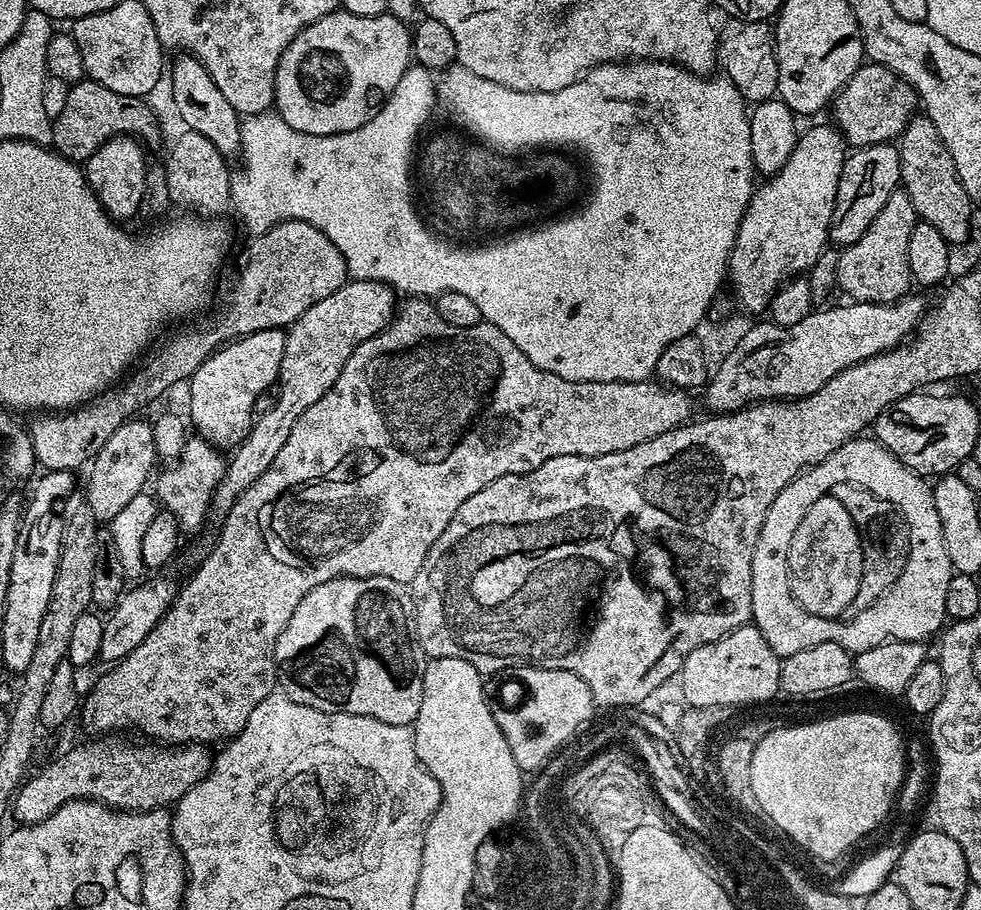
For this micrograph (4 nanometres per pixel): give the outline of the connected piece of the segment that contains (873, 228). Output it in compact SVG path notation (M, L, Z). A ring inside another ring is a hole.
M902 190L890 194L890 198L886 198L886 206L882 206L882 210L878 210L878 218L874 218L874 222L870 222L870 230L866 230L866 234L862 234L862 238L858 238L858 242L854 242L849 248L840 252L840 261L836 267L836 283L839 291L844 291L848 295L845 297L861 304L894 304L903 296L909 295L911 288L908 287L913 287L914 281L910 270L908 243L910 233L914 231L917 222L914 202L910 202L908 195Z

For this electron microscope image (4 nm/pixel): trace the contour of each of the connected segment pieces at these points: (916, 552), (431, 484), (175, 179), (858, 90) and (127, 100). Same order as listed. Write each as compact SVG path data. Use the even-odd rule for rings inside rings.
M857 438L847 440L830 458L815 464L813 468L806 468L799 476L795 476L770 502L770 510L766 510L766 518L762 522L762 530L758 534L758 546L754 546L754 562L750 566L750 602L752 603L751 623L770 642L770 650L778 657L798 654L798 650L810 650L810 646L819 646L821 642L838 642L850 653L865 652L874 646L882 646L890 640L918 640L928 642L932 635L945 627L946 624L946 589L954 575L950 554L946 554L946 542L942 534L942 522L938 518L938 506L934 506L934 494L932 484L925 477L918 475L914 470L910 470L886 446L882 446L875 438ZM860 480L860 484L865 484L869 488L874 488L875 493L880 496L887 496L888 500L897 501L900 508L903 508L907 515L907 525L909 526L909 557L907 567L904 571L904 580L896 584L896 589L892 591L892 596L888 596L884 603L877 605L873 613L865 614L862 620L846 622L845 624L837 619L824 619L814 617L799 605L798 601L792 597L791 588L788 585L787 572L787 550L790 547L790 538L794 535L794 530L798 527L798 522L806 515L812 503L823 496L829 495L838 482L855 482Z
M411 298L404 305L399 305L392 321L381 332L374 334L366 342L356 345L354 354L339 365L340 372L335 373L336 381L298 422L294 422L294 430L290 430L290 438L286 438L286 446L278 450L278 458L270 462L270 470L250 486L234 502L228 515L223 517L220 528L220 541L212 548L212 553L196 568L196 573L189 578L177 591L174 602L166 610L166 614L142 638L142 646L134 650L119 664L109 667L105 676L100 676L82 700L82 716L96 734L120 734L123 728L137 728L142 735L164 746L183 746L186 744L203 744L212 746L215 740L227 742L237 736L254 714L254 706L262 702L277 687L276 659L274 648L278 634L286 630L286 622L290 622L290 614L298 610L298 604L314 586L322 586L322 582L330 582L339 576L354 578L390 578L405 586L411 585L412 579L422 570L422 562L426 562L426 554L430 554L430 546L438 542L442 530L450 526L450 518L458 514L458 506L466 502L466 498L474 498L482 486L490 486L498 478L506 474L522 474L542 466L550 458L559 456L601 456L618 450L630 450L630 446L638 446L650 438L658 438L658 434L666 434L675 428L681 428L693 419L692 400L687 391L665 386L651 379L638 382L570 382L566 378L558 378L558 374L544 372L498 326L481 322L469 328L450 326L450 322L442 322L435 303L428 298Z
M189 132L188 134L185 134L182 136L182 138L178 139L177 141L174 141L170 144L170 150L172 150L172 153L169 154L168 160L163 161L163 166L165 168L166 172L166 181L167 185L169 187L170 192L170 198L171 203L173 205L178 206L178 204L181 204L181 209L184 210L191 210L193 213L196 214L212 214L208 212L220 212L223 210L224 207L229 207L230 204L230 193L232 191L232 180L230 179L230 175L228 176L228 164L229 161L223 156L223 154L220 153L218 150L218 146L214 146L214 142L210 142L210 138L206 138L202 134L198 134L197 132Z
M865 62L846 82L831 105L831 119L841 136L853 149L895 141L918 112L914 89L886 66ZM836 119L836 120L835 120Z
M82 79L71 85L64 96L60 113L55 113L52 122L51 147L67 160L89 160L102 145L115 136L135 136L145 145L160 144L161 137L155 116L144 98L114 94L98 82Z

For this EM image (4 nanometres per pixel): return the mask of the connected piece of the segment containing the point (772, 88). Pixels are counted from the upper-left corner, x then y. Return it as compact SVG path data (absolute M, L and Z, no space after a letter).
M730 20L721 29L717 43L717 59L721 71L743 94L747 103L757 104L776 96L778 64L775 29L767 21Z

